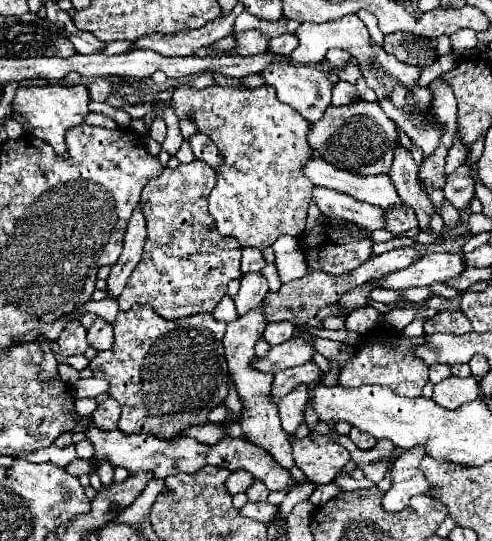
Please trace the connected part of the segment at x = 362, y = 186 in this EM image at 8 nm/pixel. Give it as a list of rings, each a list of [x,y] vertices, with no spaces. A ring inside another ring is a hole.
[[[309,160],[303,166],[303,174],[315,184],[323,188],[331,188],[337,192],[345,192],[355,200],[369,202],[379,208],[399,206],[401,198],[397,196],[387,174],[379,176],[361,176],[347,170],[339,170],[325,160]]]

